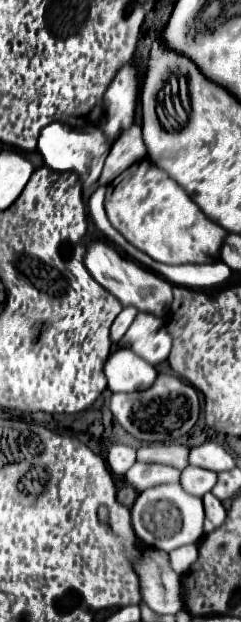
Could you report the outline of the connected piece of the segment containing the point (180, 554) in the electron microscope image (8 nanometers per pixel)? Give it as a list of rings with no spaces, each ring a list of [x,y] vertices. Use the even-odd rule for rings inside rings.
[[[183,545],[183,547],[175,549],[175,551],[171,551],[169,557],[171,557],[173,569],[175,569],[177,573],[183,573],[183,571],[187,571],[187,569],[191,567],[191,563],[197,559],[197,545]]]

